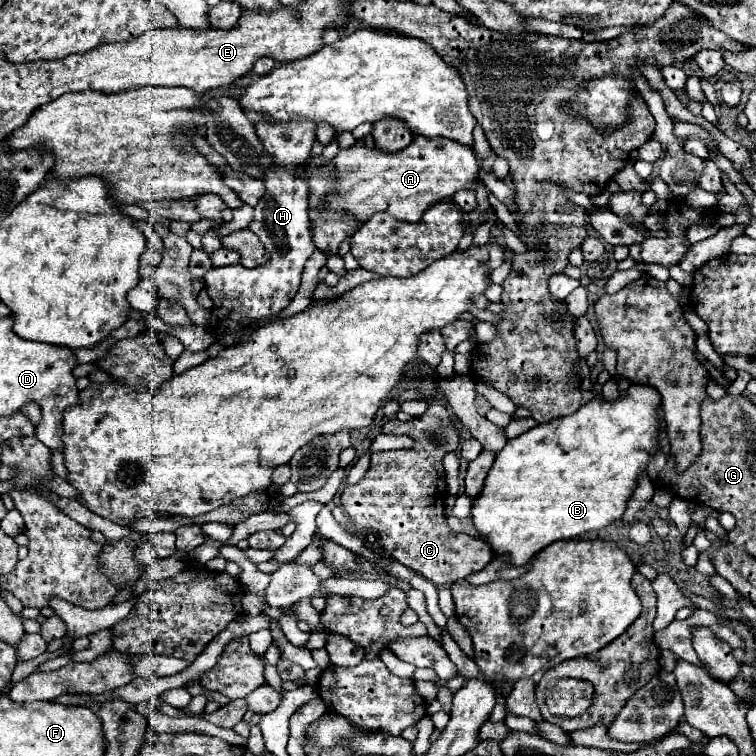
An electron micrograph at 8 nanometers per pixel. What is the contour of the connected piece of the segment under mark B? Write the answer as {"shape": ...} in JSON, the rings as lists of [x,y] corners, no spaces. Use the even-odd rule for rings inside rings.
{"shape":[[[630,386],[628,392],[624,396],[620,396],[616,402],[604,402],[604,400],[590,400],[586,406],[582,406],[578,412],[570,414],[570,416],[562,416],[562,418],[556,418],[548,424],[538,424],[536,428],[528,430],[526,434],[514,438],[514,440],[508,440],[506,446],[500,450],[500,454],[496,454],[496,460],[486,476],[486,482],[484,482],[484,488],[480,490],[480,494],[476,496],[474,504],[472,504],[472,520],[474,520],[474,528],[478,530],[480,538],[484,542],[490,544],[494,556],[508,556],[508,562],[512,566],[524,566],[530,562],[532,556],[536,556],[540,550],[544,550],[546,546],[550,546],[552,542],[556,540],[570,540],[570,538],[576,538],[580,534],[586,534],[586,532],[596,532],[600,528],[606,528],[610,526],[614,520],[618,520],[624,510],[626,510],[626,504],[634,492],[634,488],[638,486],[638,474],[646,468],[648,460],[650,460],[650,454],[656,452],[656,444],[658,444],[658,438],[656,438],[656,432],[658,432],[658,404],[660,404],[660,394],[656,392],[656,388],[652,386]]]}

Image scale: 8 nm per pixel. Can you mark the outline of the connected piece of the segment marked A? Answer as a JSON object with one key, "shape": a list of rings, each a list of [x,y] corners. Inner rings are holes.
{"shape":[[[414,136],[412,144],[396,154],[366,148],[356,142],[332,158],[336,190],[326,194],[322,208],[340,210],[364,224],[376,212],[388,212],[402,222],[418,222],[422,214],[440,198],[470,188],[478,178],[478,164],[472,148],[452,142],[450,138]]]}

